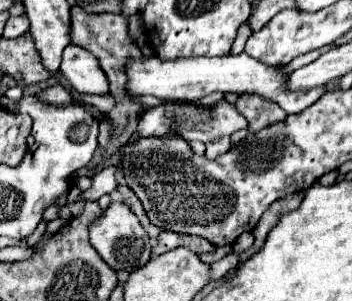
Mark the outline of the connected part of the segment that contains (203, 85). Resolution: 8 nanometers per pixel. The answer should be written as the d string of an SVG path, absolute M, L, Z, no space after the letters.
M246 53L240 55L220 55L220 57L180 57L176 61L164 61L160 57L128 59L126 63L126 95L154 95L158 99L180 99L180 101L198 101L204 95L216 91L230 93L258 93L274 103L278 103L286 113L300 113L310 107L316 99L322 97L324 87L310 91L284 91L286 75L278 67L268 67Z

